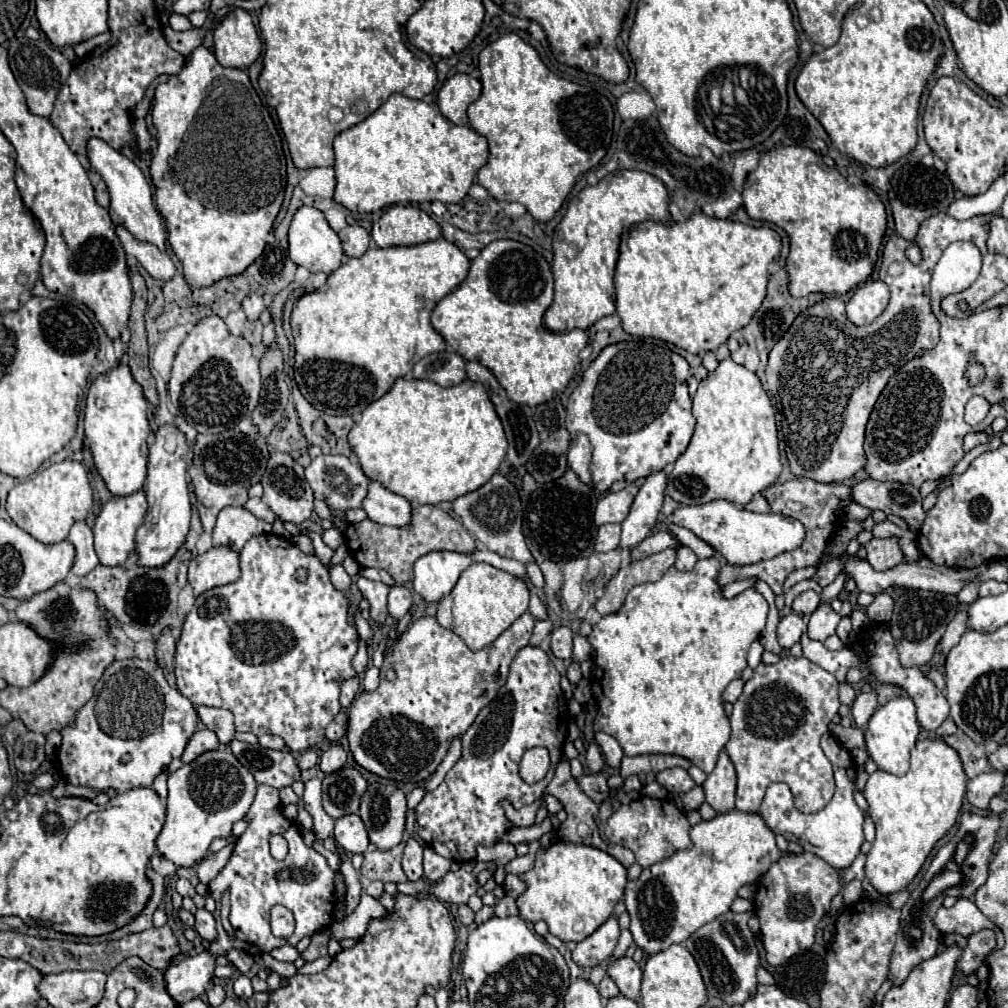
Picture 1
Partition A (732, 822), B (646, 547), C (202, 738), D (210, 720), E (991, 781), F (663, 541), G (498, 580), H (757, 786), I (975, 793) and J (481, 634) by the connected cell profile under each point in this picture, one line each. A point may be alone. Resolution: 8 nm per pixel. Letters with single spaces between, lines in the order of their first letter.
A
B F
C
D
E I
G J
H

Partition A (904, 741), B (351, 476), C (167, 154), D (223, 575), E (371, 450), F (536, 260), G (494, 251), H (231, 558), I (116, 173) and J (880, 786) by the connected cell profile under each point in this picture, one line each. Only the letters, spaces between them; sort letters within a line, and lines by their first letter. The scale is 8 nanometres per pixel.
A
B
C
D H
E
F G
I
J

